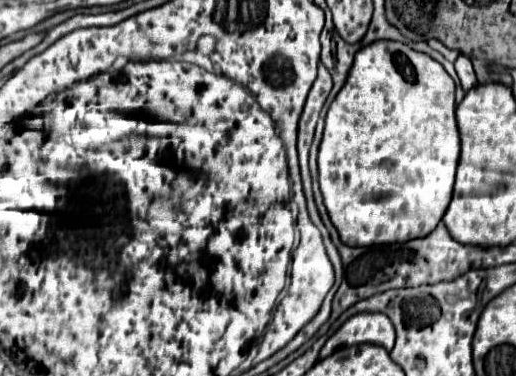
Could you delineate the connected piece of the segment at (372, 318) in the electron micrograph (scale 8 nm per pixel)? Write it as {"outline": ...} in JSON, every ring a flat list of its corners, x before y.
{"outline":[[357,313,349,317,327,339,327,343,319,353,319,359,329,357,341,345,359,345,359,343,375,343,391,351,395,343,395,329,389,317,383,313]]}

